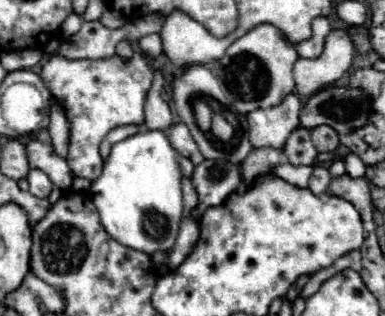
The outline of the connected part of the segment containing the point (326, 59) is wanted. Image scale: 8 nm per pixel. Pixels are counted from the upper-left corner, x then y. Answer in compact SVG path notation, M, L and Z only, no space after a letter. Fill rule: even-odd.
M332 30L326 38L322 56L308 60L298 58L294 64L296 90L300 96L312 96L320 88L334 84L352 66L354 44L346 30Z

